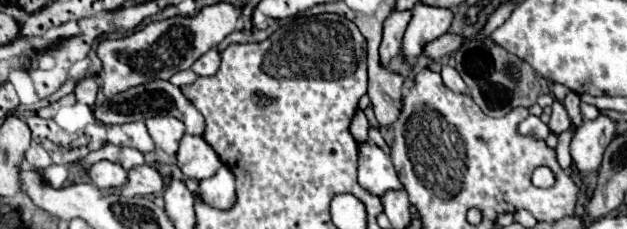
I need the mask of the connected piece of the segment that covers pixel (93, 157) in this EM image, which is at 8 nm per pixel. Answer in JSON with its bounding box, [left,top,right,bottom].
[78,143,144,175]

